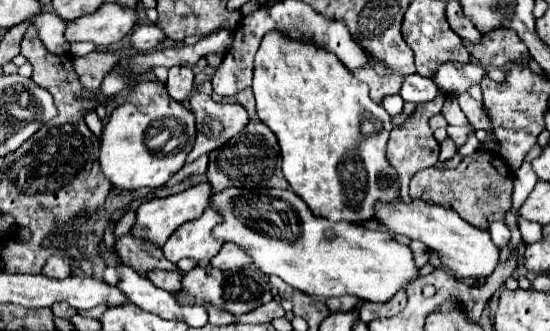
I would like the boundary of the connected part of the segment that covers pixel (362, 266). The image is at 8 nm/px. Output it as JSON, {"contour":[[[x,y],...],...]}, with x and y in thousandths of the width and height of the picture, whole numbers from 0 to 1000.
{"contour":[[[407,571],[404,583],[389,583],[385,619],[393,619],[404,644],[404,680],[389,692],[389,716],[422,728],[436,740],[458,782],[462,801],[484,831],[505,831],[513,849],[531,861],[535,873],[560,891],[589,891],[589,897],[622,897],[644,891],[655,909],[702,915],[727,873],[738,873],[753,843],[760,843],[760,807],[753,801],[753,776],[742,740],[716,728],[713,704],[673,692],[644,674],[600,674],[596,662],[575,656],[560,619],[527,571]]]}

